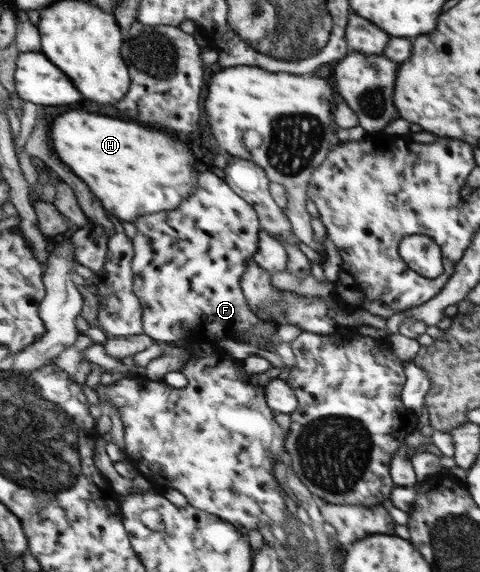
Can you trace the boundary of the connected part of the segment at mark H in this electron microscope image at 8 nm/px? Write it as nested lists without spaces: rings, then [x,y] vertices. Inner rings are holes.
[[[70,109],[51,118],[49,136],[58,158],[98,196],[106,214],[116,220],[134,223],[140,216],[160,210],[175,211],[194,193],[194,154],[184,142],[174,142],[164,132],[144,128],[140,124],[122,122]]]

